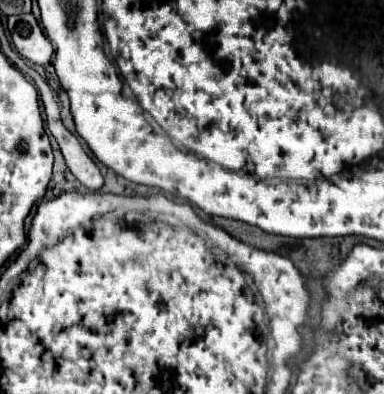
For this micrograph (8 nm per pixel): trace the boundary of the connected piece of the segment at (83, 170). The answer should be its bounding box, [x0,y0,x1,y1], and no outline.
[17,53,103,191]

